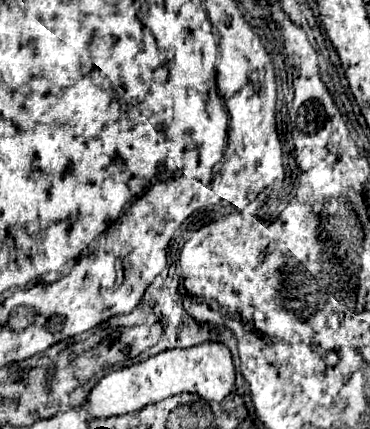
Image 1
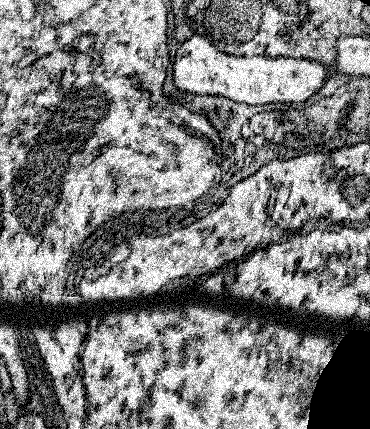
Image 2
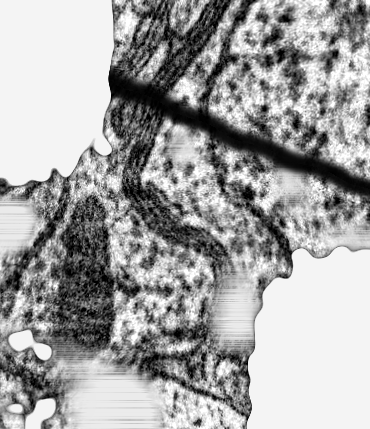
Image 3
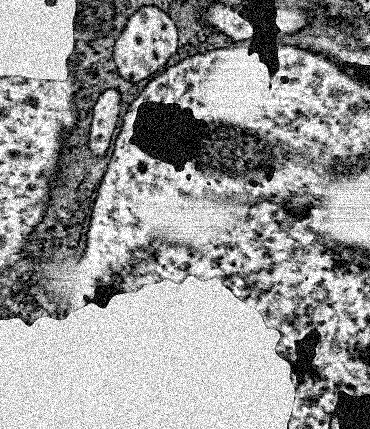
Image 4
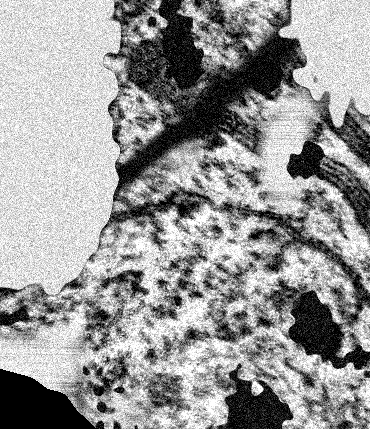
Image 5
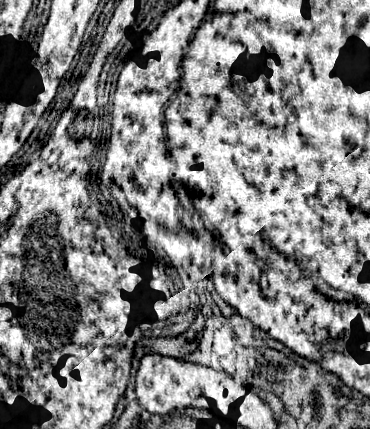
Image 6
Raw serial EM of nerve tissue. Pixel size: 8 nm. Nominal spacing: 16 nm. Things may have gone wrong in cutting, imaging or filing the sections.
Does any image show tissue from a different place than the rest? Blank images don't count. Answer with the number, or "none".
4

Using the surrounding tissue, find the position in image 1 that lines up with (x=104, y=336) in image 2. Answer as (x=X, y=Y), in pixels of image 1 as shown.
(x=199, y=77)

